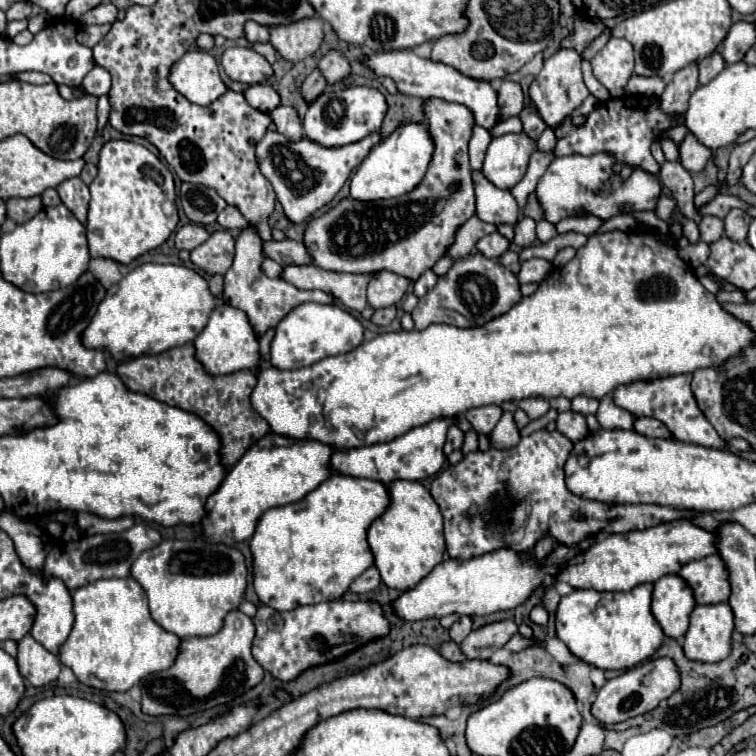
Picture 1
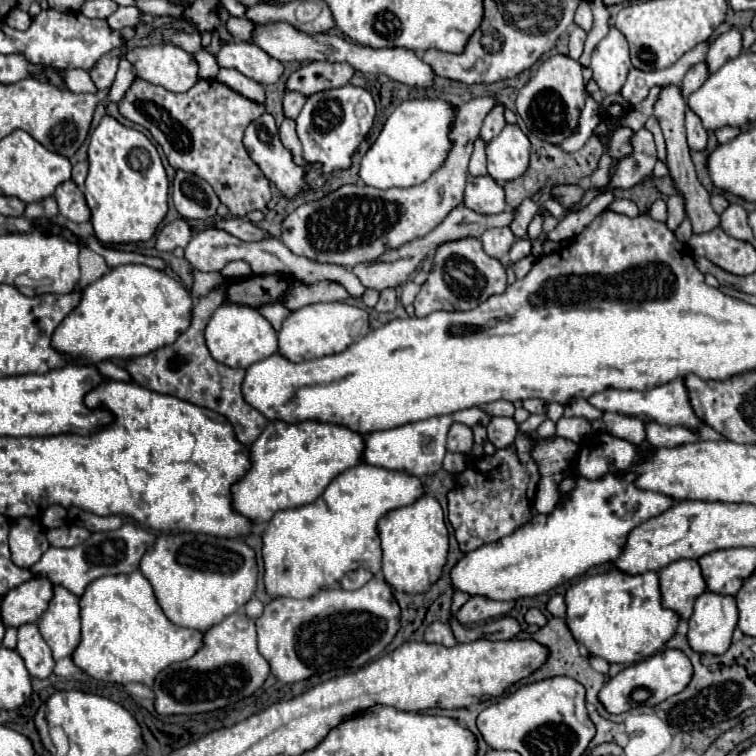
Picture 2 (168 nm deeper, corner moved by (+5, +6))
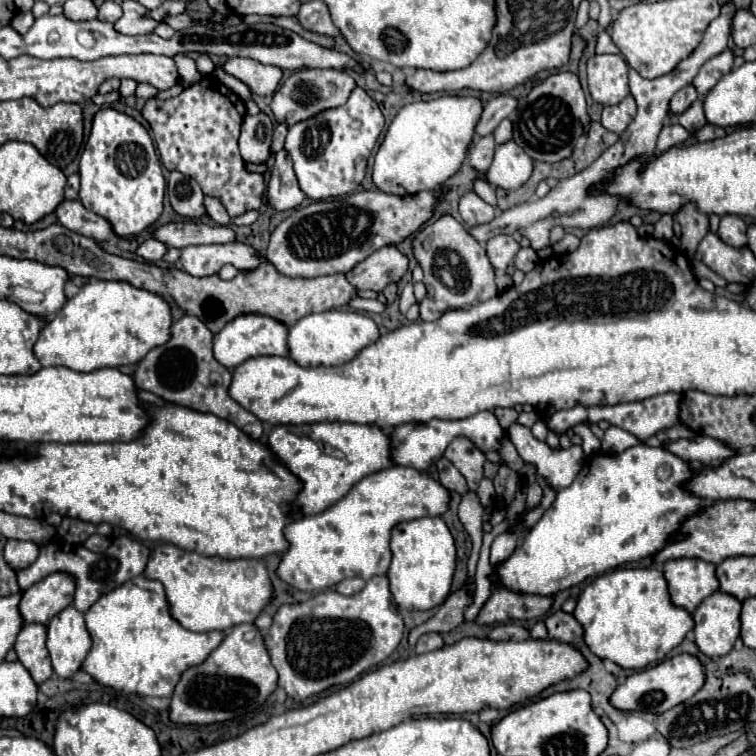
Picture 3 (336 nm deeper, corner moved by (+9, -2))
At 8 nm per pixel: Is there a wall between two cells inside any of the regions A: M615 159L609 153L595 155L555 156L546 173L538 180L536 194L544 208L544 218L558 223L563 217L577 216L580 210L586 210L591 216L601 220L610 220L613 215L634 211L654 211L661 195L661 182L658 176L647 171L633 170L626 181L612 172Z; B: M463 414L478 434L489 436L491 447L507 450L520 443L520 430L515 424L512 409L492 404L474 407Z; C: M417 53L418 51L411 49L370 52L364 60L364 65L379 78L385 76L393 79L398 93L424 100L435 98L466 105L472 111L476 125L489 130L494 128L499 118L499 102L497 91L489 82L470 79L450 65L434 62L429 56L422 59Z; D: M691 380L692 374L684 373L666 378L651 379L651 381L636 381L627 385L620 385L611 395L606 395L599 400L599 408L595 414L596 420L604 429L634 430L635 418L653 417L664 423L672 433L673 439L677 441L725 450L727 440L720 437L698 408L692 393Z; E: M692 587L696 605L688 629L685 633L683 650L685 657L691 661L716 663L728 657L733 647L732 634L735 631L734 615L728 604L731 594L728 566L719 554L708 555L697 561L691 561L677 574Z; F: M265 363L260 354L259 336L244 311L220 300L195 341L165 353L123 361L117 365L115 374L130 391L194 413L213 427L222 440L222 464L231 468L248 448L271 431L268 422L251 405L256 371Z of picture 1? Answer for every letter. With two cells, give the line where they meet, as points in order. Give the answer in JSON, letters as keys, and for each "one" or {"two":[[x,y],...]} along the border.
{"A":"one","B":{"two":[[505,409],[497,422],[489,435]]},"C":"one","D":{"two":[[611,395],[616,404],[635,417]]},"E":{"two":[[727,602],[711,603],[696,604]]},"F":{"two":[[193,342],[197,360],[210,374],[225,374],[243,368],[255,371]]}}

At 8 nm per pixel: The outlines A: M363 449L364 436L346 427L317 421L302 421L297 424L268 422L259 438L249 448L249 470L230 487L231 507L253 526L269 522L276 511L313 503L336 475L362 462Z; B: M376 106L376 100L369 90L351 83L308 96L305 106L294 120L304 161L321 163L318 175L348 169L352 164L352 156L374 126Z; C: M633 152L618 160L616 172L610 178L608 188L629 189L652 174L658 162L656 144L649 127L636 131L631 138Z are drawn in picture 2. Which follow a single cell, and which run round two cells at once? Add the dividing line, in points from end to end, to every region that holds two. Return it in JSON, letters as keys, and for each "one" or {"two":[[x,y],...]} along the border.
{"A":"one","B":"one","C":"one"}

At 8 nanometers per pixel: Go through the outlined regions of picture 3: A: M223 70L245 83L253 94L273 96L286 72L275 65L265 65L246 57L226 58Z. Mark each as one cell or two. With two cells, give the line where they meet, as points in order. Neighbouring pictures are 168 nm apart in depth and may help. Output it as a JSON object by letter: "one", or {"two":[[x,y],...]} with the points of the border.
{"A":"one"}

